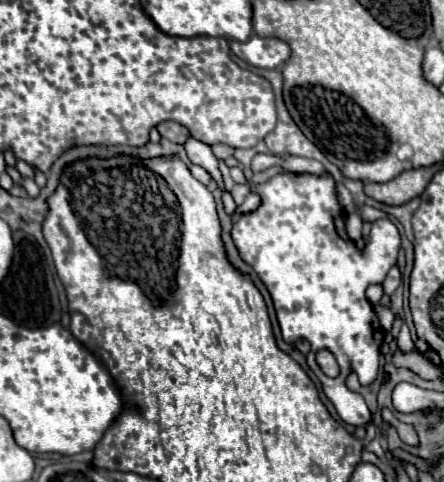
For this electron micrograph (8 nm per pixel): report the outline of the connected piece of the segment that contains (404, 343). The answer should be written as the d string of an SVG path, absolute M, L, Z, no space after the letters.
M402 323L402 329L400 329L400 335L398 335L398 347L402 349L402 351L416 351L416 347L414 347L414 341L410 339L410 331L408 331L408 327L406 327L406 323Z

